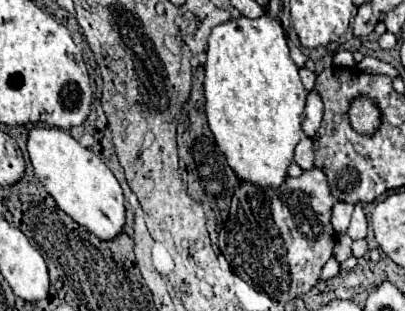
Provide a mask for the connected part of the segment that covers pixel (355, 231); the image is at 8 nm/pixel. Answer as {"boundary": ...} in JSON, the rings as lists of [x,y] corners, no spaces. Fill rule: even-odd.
{"boundary":[[[356,204],[354,208],[354,214],[352,214],[352,224],[346,232],[352,240],[358,240],[358,238],[366,238],[366,216],[364,216],[364,210],[360,204]]]}

